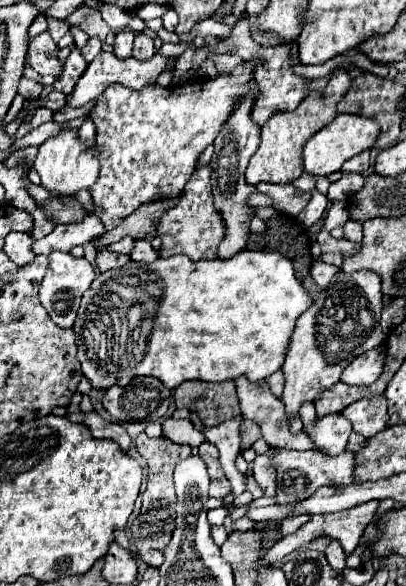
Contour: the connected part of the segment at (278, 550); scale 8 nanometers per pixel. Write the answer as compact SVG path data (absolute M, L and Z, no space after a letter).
M370 501L370 503L362 503L362 505L356 505L356 507L346 509L346 511L338 511L338 513L334 513L334 515L314 515L306 525L302 525L298 531L290 533L290 535L286 535L286 537L280 539L272 549L266 551L266 555L264 555L266 567L272 567L276 561L280 561L282 557L286 557L288 553L302 549L304 545L312 543L312 541L318 539L318 537L336 539L336 541L342 545L344 553L346 553L346 555L352 555L354 549L356 549L358 543L360 543L360 537L362 537L366 525L374 519L374 515L376 515L376 511L378 511L378 505L380 505L378 501Z

